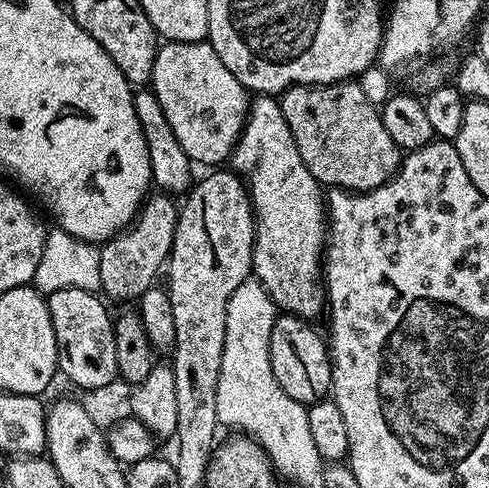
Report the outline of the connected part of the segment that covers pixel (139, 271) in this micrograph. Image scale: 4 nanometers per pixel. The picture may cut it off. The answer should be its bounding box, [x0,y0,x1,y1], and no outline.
[100,196,179,302]

